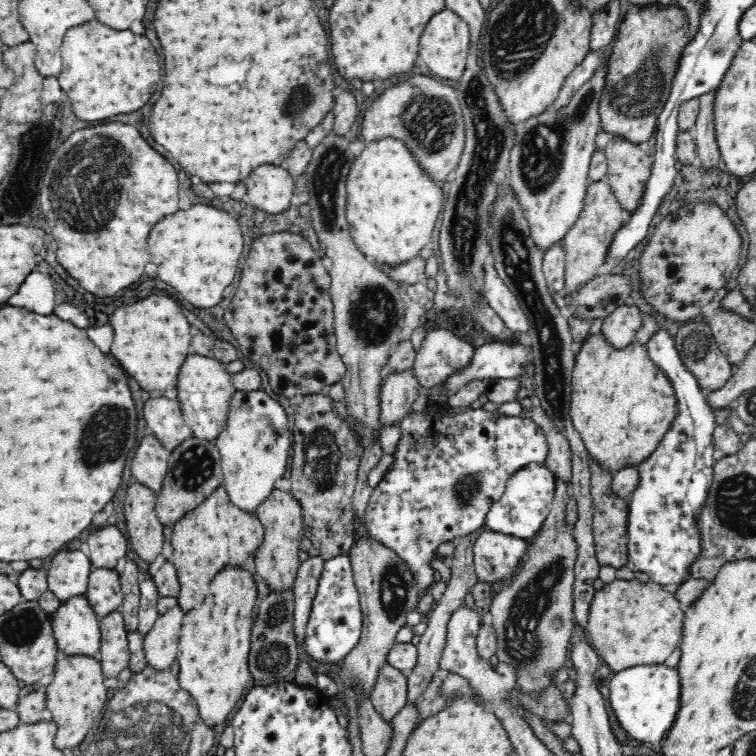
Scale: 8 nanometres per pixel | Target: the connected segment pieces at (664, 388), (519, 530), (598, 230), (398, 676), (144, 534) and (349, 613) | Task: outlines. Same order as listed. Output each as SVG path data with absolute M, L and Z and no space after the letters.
M591 335L576 356L572 374L570 416L589 457L609 472L636 466L656 450L677 415L672 383L637 340L618 349L604 337Z
M530 463L517 470L507 481L500 501L494 502L489 509L485 524L490 531L501 532L528 541L528 538L532 538L542 529L543 523L549 516L556 482L556 477L545 463Z
M606 178L589 183L586 198L584 198L584 208L582 208L578 220L574 222L574 226L568 230L568 234L564 236L561 242L566 259L566 284L562 293L566 298L568 295L574 294L580 286L590 283L597 276L598 268L606 262L608 248L614 240L614 234L622 228L622 224L626 222L628 216L630 214L628 214L628 211L624 212Z
M386 663L378 672L370 699L376 712L391 723L407 704L407 674Z
M139 483L132 484L127 493L124 515L130 546L144 562L154 562L165 543L163 525L155 512L157 493Z
M342 554L326 561L322 574L318 578L316 596L312 600L312 610L304 640L306 652L311 660L324 666L328 664L338 666L358 644L363 626L358 594L349 556Z

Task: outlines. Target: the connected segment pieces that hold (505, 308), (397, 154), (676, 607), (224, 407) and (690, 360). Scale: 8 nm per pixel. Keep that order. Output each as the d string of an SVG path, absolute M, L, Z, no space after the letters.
M492 263L484 266L484 296L492 310L505 322L505 325L516 334L523 336L528 332L530 323L526 313L520 308L516 295L498 277Z
M394 138L366 144L351 164L346 190L346 218L355 245L373 262L387 266L408 262L427 247L445 203L442 190L424 174L413 152Z
M636 578L614 579L595 592L589 610L589 622L585 629L586 636L602 662L610 665L610 669L614 672L634 665L662 664L674 652L674 649L678 648L682 640L684 612L675 593L663 590L662 585L652 580L640 583Z
M200 354L186 358L186 364L182 364L182 372L178 376L177 399L194 437L214 442L226 426L230 400L236 391L231 374L220 361Z
M687 322L678 329L675 345L701 390L718 390L731 377L733 364L720 350L708 324Z

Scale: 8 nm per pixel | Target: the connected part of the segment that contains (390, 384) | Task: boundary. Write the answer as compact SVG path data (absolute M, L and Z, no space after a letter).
M413 367L396 370L383 379L380 390L380 430L402 420L418 398L420 383Z

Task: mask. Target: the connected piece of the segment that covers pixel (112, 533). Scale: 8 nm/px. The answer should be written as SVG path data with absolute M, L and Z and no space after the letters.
M115 524L88 536L88 546L92 568L96 569L114 569L118 560L128 552L128 540Z

